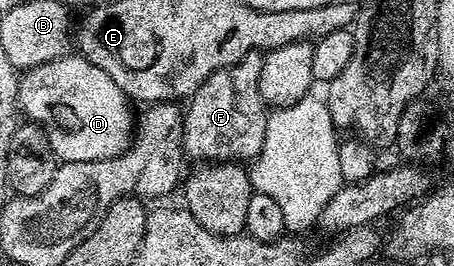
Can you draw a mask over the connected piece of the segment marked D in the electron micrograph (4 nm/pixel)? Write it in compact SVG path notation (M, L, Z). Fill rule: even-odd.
M82 55L58 57L55 61L26 70L19 82L19 107L28 122L37 123L46 133L51 152L60 162L104 161L110 157L120 157L133 144L137 121L133 113L131 117L132 102L123 94L123 89L117 87L117 83L113 83L105 71L101 71L101 67L85 60Z

